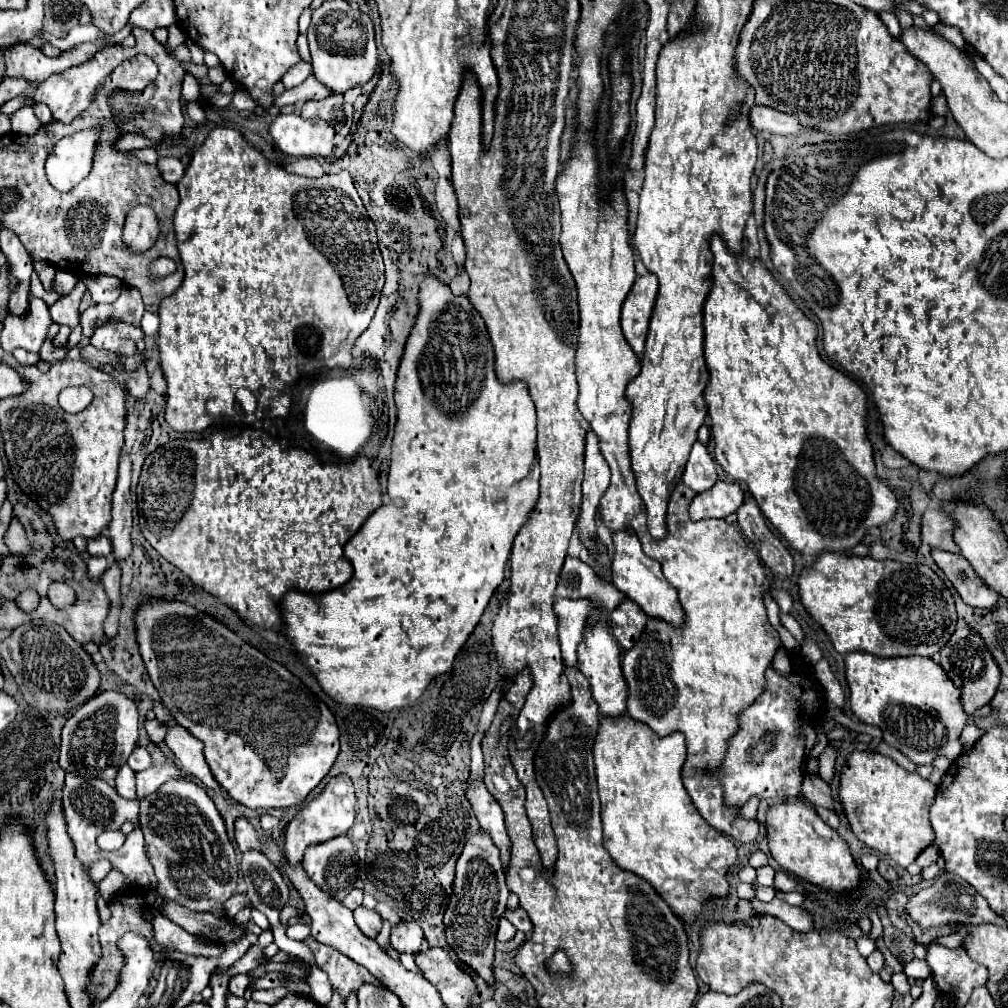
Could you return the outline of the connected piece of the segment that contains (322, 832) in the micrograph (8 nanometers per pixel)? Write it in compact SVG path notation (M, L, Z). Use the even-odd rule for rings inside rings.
M337 775L333 777L327 787L323 789L323 793L319 797L315 797L311 803L307 803L287 825L285 831L285 855L287 861L297 867L303 863L303 853L307 847L317 845L317 843L325 843L333 837L339 837L343 833L349 831L349 827L355 821L355 791L353 791L353 783L347 775Z

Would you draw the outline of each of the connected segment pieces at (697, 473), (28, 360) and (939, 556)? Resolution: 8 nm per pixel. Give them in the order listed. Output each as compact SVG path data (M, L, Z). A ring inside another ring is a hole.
M695 441L691 457L685 465L683 471L683 483L691 487L695 493L703 493L711 489L717 481L717 471L715 471L715 461L707 449L707 445Z
M15 349L13 351L13 357L21 363L21 365L37 365L39 361L39 355L37 353L29 353L25 349Z
M931 549L931 557L937 567L947 575L953 587L959 591L961 599L971 607L993 607L999 599L995 591L987 589L979 575L973 571L969 561L959 553L947 553L941 549Z

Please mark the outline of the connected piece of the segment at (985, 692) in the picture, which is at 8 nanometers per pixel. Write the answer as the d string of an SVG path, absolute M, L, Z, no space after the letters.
M967 625L957 627L957 631L951 635L951 639L941 649L939 655L941 655L941 667L947 671L951 681L963 691L963 699L961 699L963 709L971 721L973 713L993 699L995 689L999 687L999 679L1001 679L999 665L995 663L991 651L983 647L983 639L979 639L979 635L975 635L975 631L971 631L971 627Z

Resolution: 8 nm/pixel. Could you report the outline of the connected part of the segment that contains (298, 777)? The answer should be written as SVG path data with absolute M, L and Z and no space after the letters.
M183 601L143 603L135 613L135 631L143 663L161 701L181 727L205 743L205 761L215 781L233 801L249 809L287 809L299 805L323 781L339 755L335 717L329 707L281 663L245 643L209 613Z

